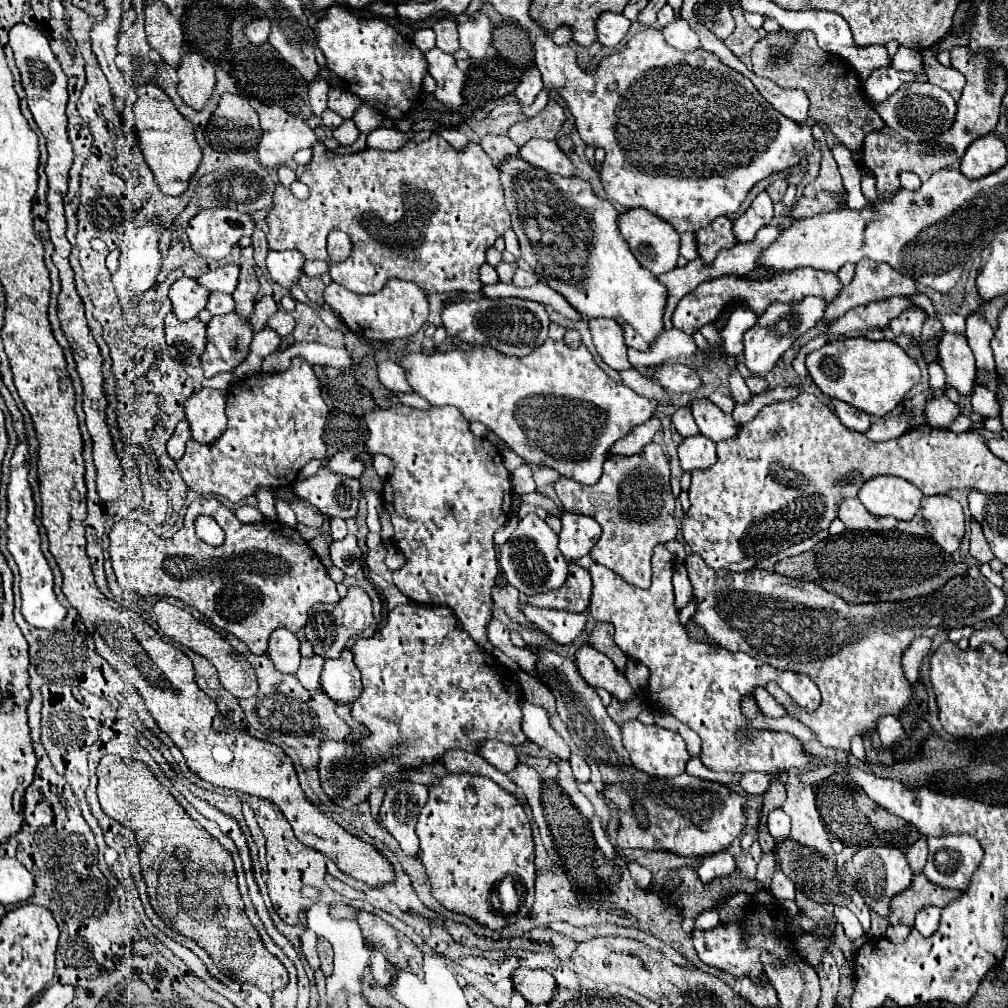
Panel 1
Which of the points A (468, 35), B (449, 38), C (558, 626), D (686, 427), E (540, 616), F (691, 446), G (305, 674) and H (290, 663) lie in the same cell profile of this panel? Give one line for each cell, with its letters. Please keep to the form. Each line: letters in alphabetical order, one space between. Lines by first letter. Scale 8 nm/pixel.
A
B
C E
D
F
G
H

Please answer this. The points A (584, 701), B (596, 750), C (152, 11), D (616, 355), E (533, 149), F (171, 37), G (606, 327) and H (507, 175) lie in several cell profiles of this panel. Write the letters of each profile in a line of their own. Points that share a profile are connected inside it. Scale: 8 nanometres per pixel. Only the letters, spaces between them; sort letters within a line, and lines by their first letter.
A B
C F
D G
E
H

